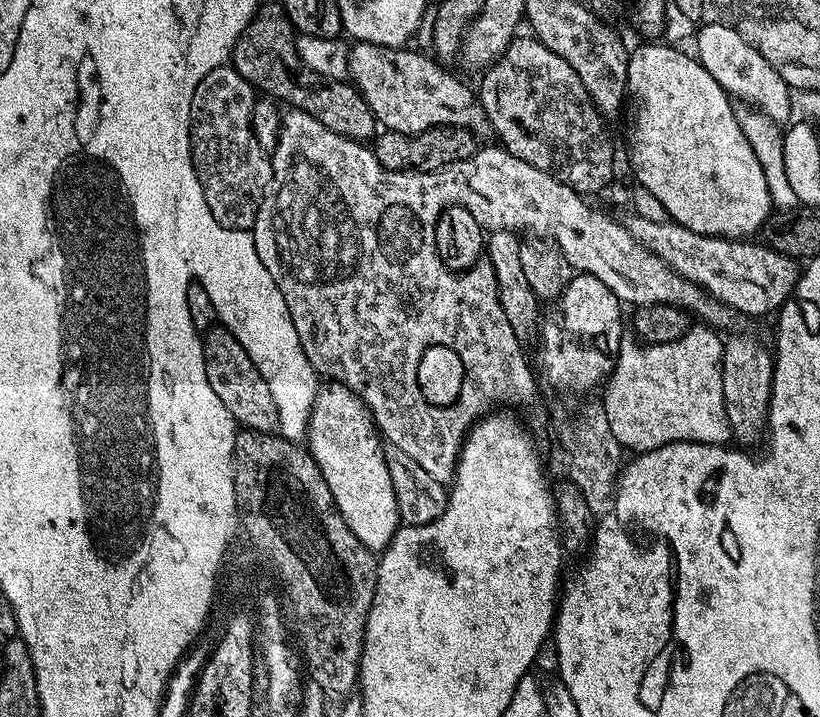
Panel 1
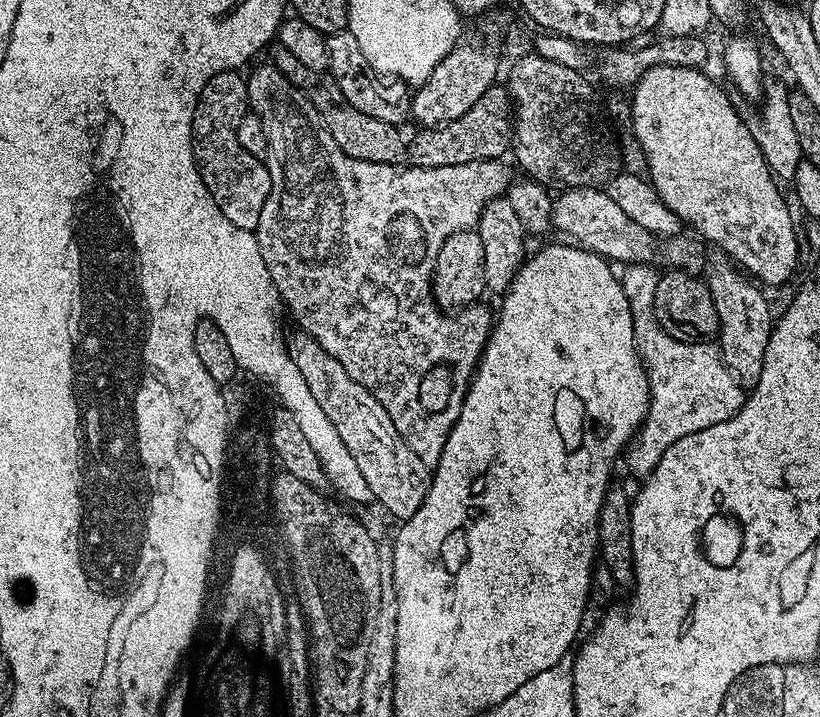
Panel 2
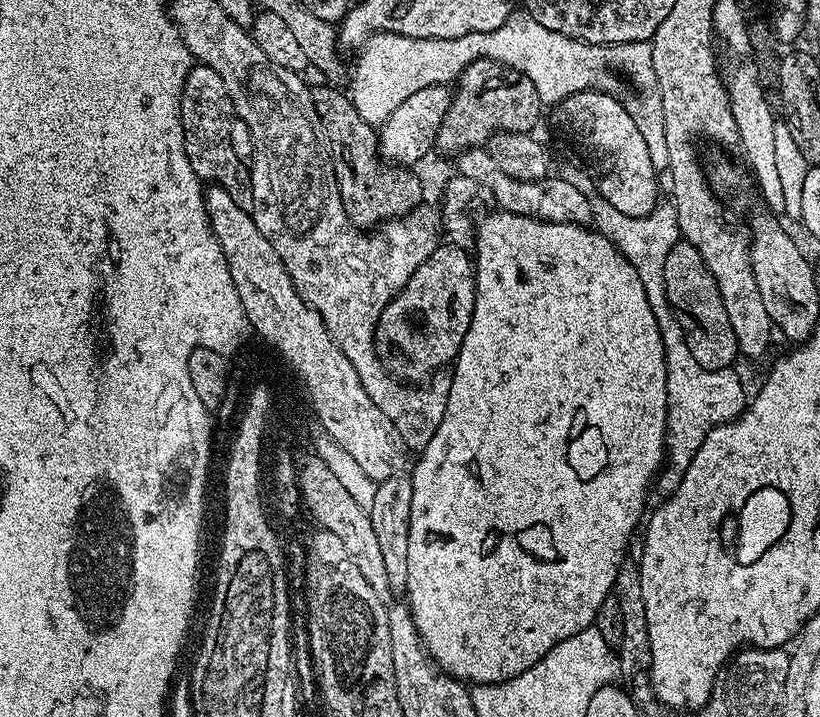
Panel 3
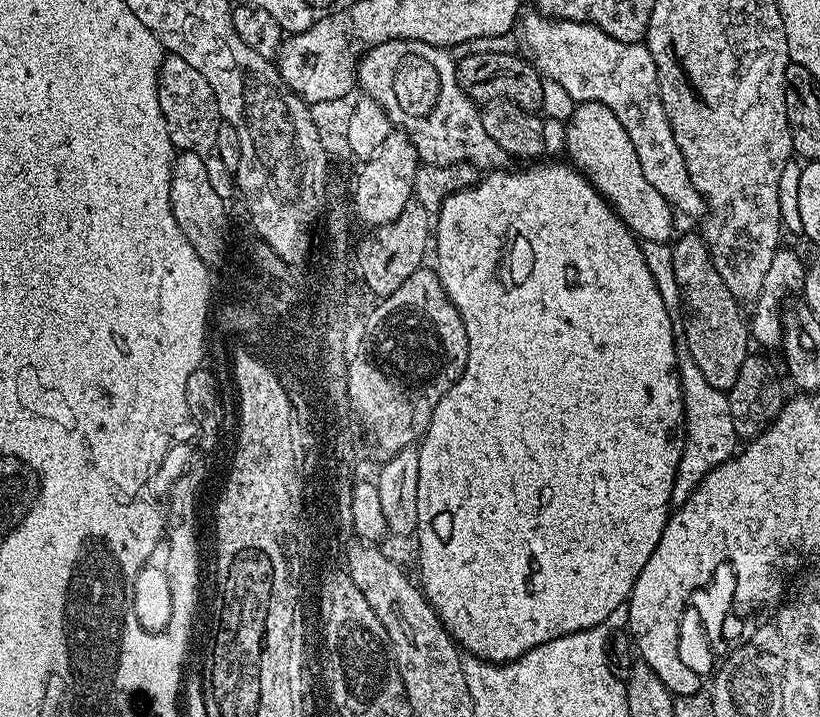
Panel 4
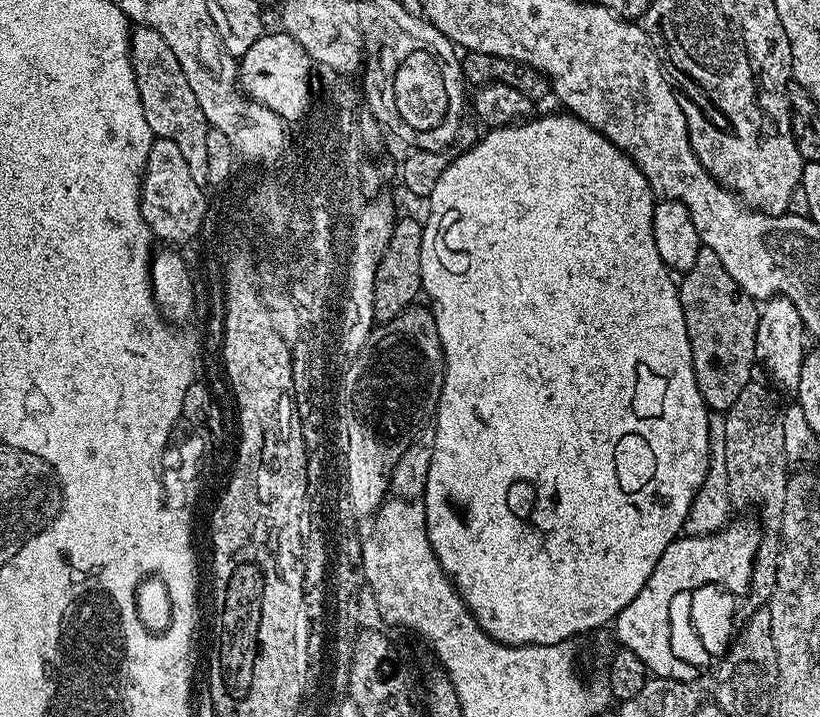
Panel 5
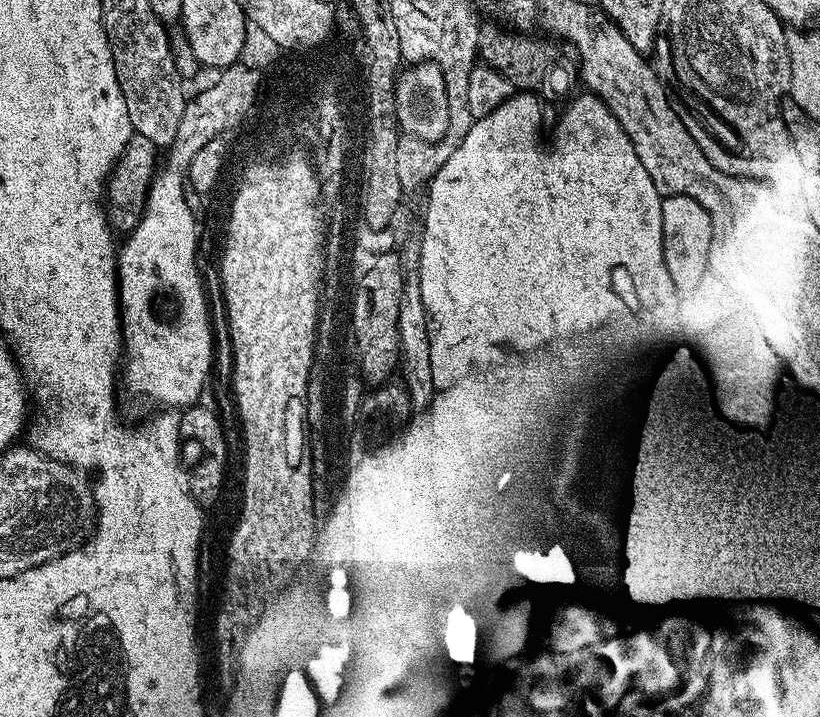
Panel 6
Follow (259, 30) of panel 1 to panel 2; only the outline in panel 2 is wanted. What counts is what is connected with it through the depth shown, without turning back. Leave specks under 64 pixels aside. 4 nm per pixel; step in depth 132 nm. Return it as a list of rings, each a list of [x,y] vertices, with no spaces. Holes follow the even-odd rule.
[[[281,47],[275,49],[274,65],[291,84],[298,86],[298,90],[302,90],[302,94],[306,94],[306,98],[310,98],[311,103],[321,108],[328,133],[348,156],[379,164],[400,166],[405,163],[406,140],[405,137],[400,137],[401,129],[395,124],[387,124],[378,118],[370,118],[370,114],[362,114],[362,110],[350,106],[342,90],[338,90],[334,78],[327,71],[319,72],[310,70],[310,66],[302,66],[302,62],[298,62],[298,58],[290,54],[290,50]]]

